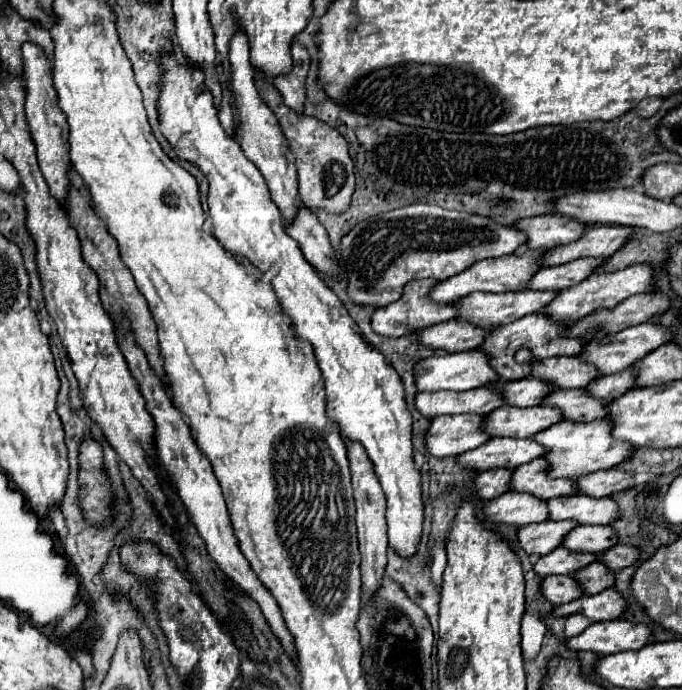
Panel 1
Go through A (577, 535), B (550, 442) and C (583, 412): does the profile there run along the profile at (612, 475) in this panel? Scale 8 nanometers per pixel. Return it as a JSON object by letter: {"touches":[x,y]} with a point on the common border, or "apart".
{"A":"apart","B":{"touches":[594,471]},"C":"apart"}

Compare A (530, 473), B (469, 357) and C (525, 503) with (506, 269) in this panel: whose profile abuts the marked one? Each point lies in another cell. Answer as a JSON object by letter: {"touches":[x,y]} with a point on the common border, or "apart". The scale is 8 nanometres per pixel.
{"A":"apart","B":"apart","C":"apart"}

